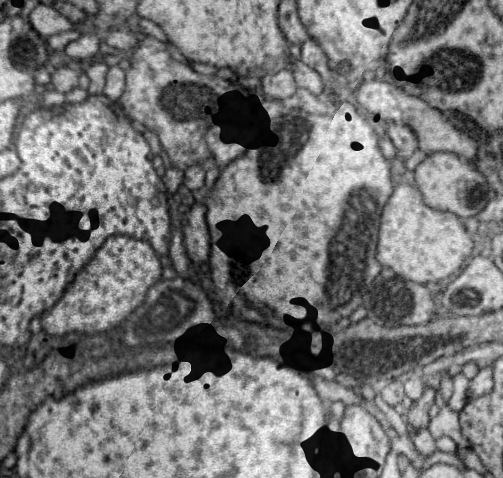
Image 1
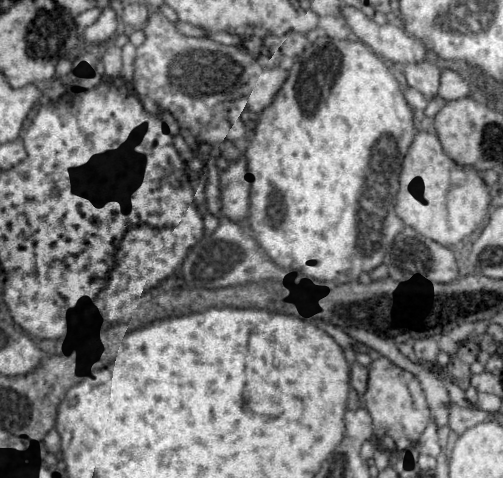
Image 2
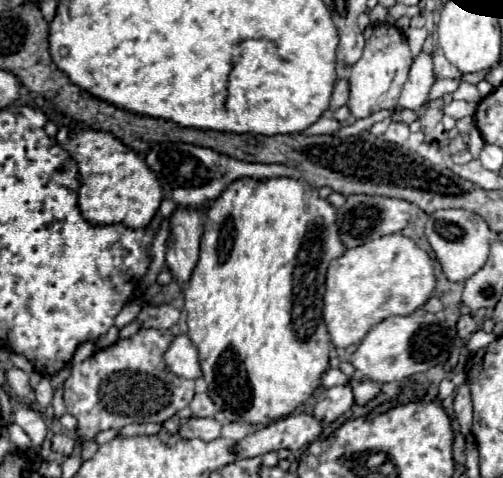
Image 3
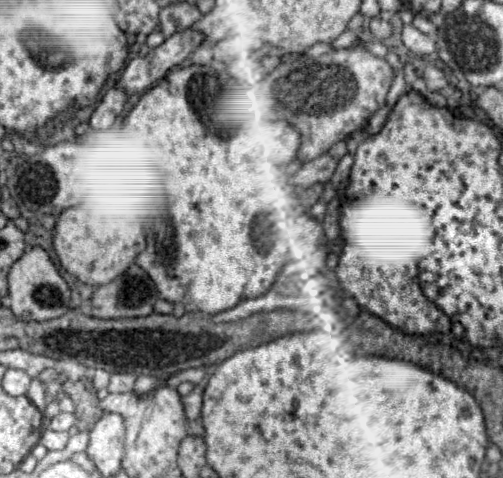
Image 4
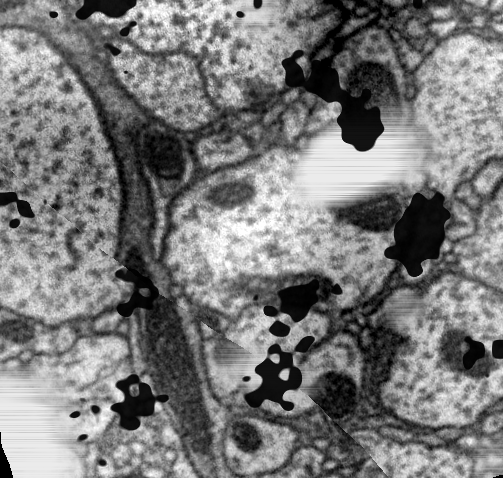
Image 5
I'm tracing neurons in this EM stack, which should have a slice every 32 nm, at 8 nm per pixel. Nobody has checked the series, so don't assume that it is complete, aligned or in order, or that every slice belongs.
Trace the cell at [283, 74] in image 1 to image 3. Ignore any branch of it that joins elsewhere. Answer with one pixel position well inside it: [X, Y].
[206, 429]

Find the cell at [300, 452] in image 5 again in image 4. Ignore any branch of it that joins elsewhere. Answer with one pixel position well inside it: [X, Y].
[6, 246]

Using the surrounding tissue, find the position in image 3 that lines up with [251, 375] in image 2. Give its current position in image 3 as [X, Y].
[234, 74]

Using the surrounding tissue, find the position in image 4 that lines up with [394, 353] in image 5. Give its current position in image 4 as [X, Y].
[63, 114]

